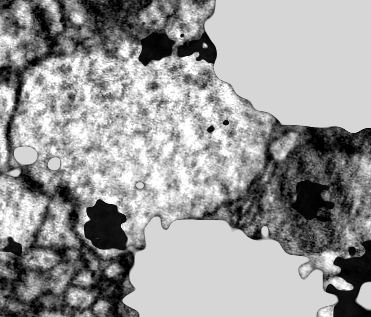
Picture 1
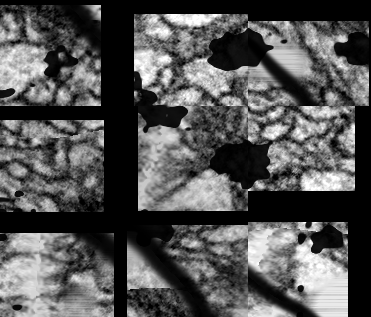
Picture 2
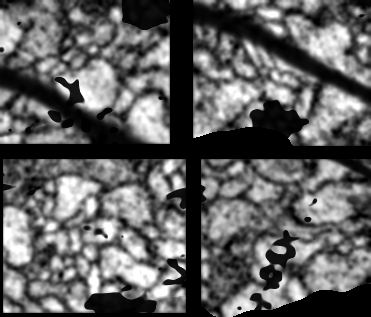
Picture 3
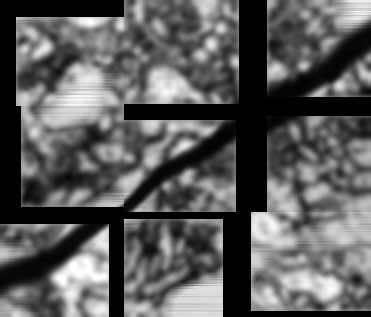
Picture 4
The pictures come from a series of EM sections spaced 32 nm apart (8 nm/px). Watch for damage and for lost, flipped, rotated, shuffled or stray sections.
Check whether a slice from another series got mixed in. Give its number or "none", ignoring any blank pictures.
1

